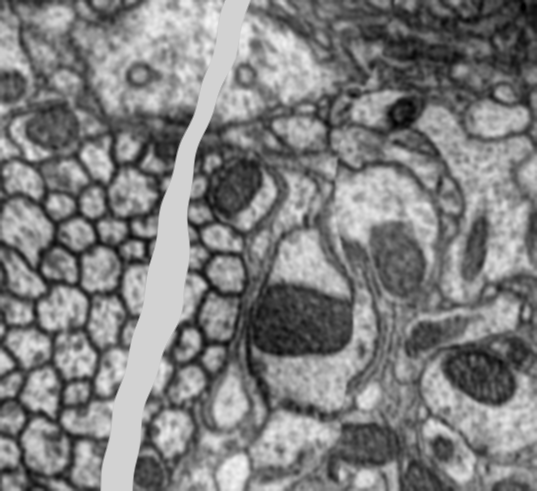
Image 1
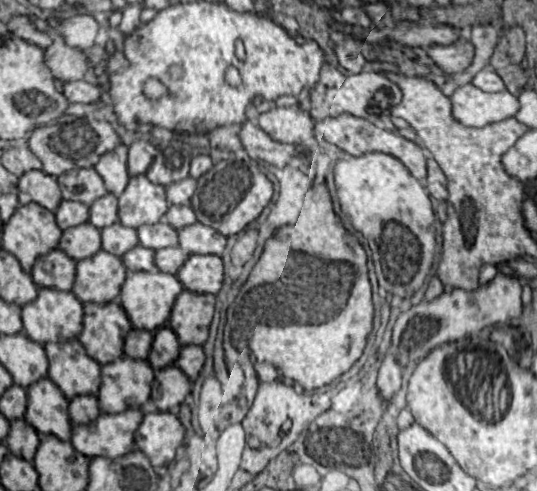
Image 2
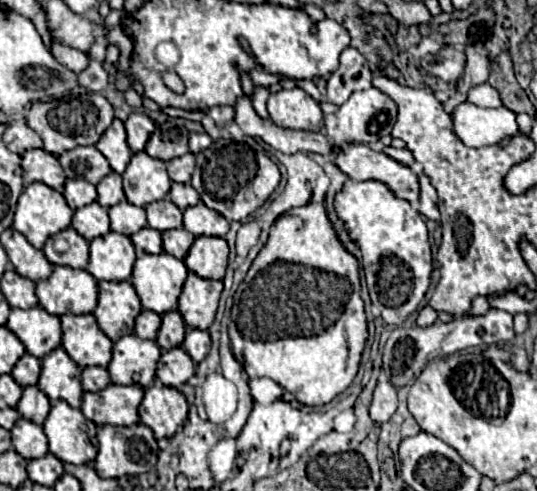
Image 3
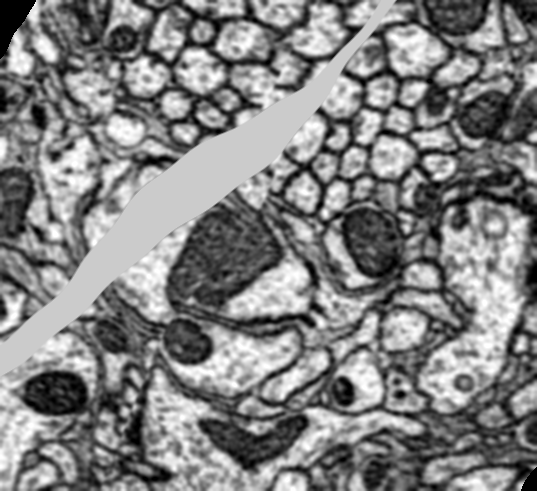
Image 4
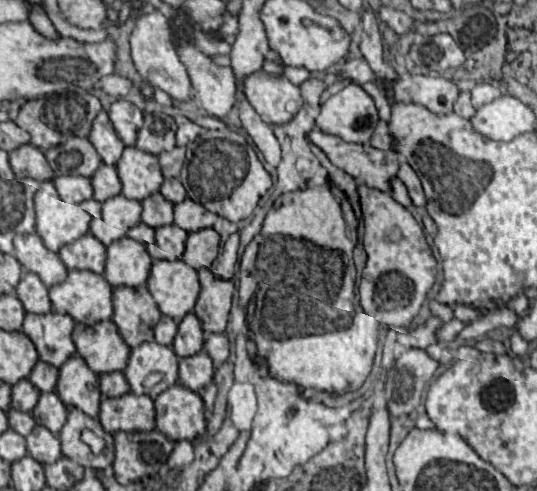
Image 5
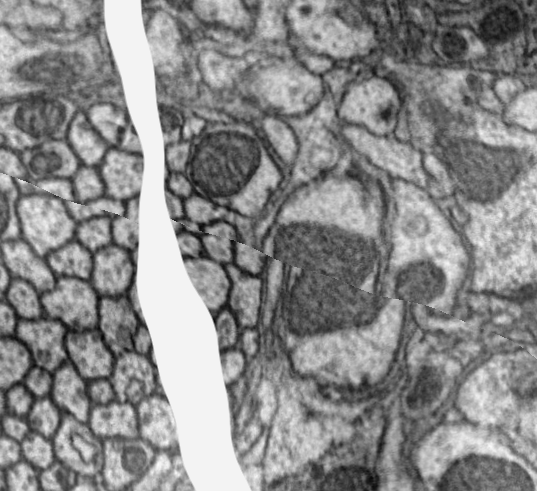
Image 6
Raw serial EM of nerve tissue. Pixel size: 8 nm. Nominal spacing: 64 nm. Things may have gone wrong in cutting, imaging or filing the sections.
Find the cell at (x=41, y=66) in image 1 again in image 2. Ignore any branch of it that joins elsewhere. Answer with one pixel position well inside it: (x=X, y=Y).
(x=67, y=64)

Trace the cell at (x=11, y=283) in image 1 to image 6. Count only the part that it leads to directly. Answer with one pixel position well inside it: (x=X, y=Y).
(x=18, y=258)

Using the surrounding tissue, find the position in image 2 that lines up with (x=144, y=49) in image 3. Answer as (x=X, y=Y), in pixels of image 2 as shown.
(x=153, y=68)

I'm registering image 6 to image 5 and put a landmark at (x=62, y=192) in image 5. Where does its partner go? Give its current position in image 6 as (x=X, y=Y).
(x=70, y=208)

